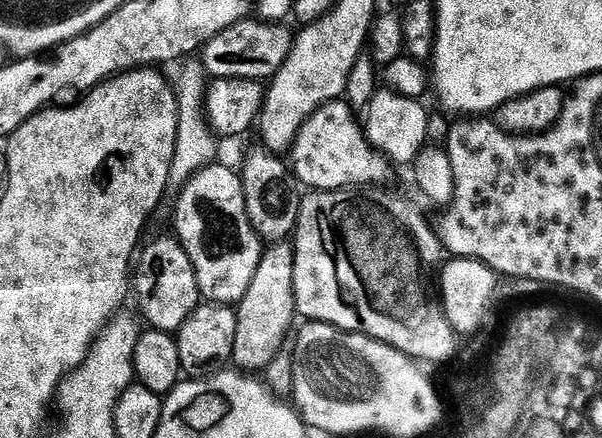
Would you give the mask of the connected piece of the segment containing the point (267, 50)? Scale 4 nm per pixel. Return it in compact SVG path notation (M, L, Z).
M246 17L207 40L200 48L199 63L204 74L213 79L268 81L289 56L294 38L294 32L289 32L280 22L267 23L257 17Z

